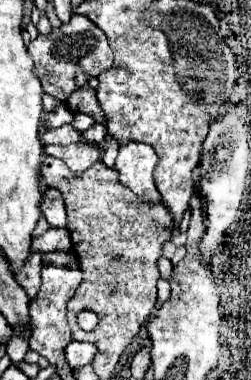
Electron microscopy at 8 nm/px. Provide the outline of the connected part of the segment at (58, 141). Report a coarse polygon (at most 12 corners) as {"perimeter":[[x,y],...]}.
{"perimeter":[[66,124],[40,136],[43,145],[82,142],[82,132]]}

